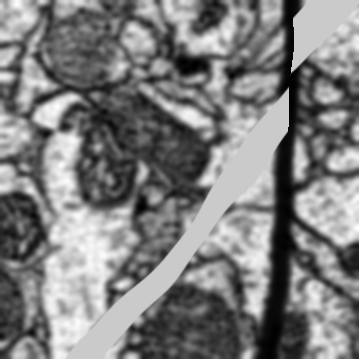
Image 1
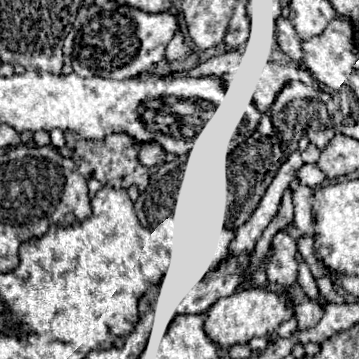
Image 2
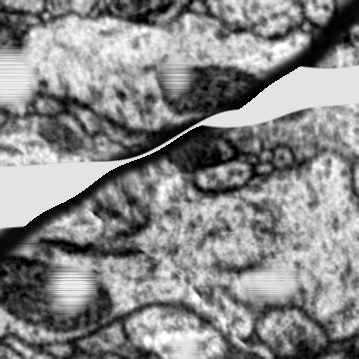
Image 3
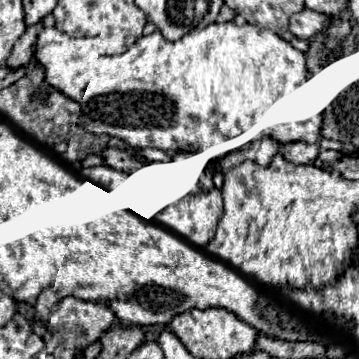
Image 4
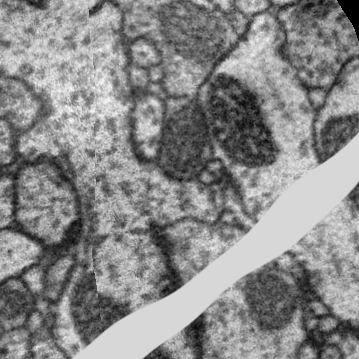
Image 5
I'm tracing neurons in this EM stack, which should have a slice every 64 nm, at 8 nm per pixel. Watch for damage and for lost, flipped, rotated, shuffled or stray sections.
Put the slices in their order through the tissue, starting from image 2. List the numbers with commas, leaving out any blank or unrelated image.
2, 1, 5, 3, 4

